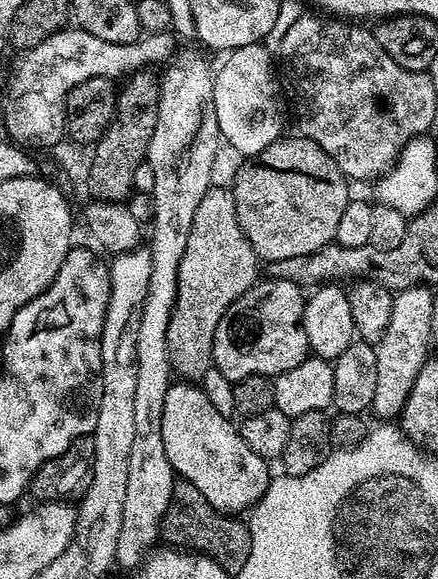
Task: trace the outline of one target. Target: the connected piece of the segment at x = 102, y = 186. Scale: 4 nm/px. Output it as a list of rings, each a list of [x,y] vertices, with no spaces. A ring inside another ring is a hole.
[[[139,71],[137,73],[129,74],[125,78],[124,84],[126,86],[121,86],[118,89],[118,102],[116,103],[116,111],[114,112],[114,122],[107,127],[104,131],[104,135],[100,140],[93,146],[92,149],[92,159],[90,163],[90,178],[88,180],[88,188],[90,187],[90,197],[97,199],[99,201],[113,201],[113,202],[125,202],[127,198],[131,196],[135,192],[136,186],[134,186],[134,180],[138,177],[138,168],[143,168],[144,162],[146,161],[146,152],[148,151],[148,147],[152,143],[152,131],[156,131],[156,119],[158,118],[158,100],[160,99],[160,81],[157,76],[153,77],[153,72],[150,71]]]

